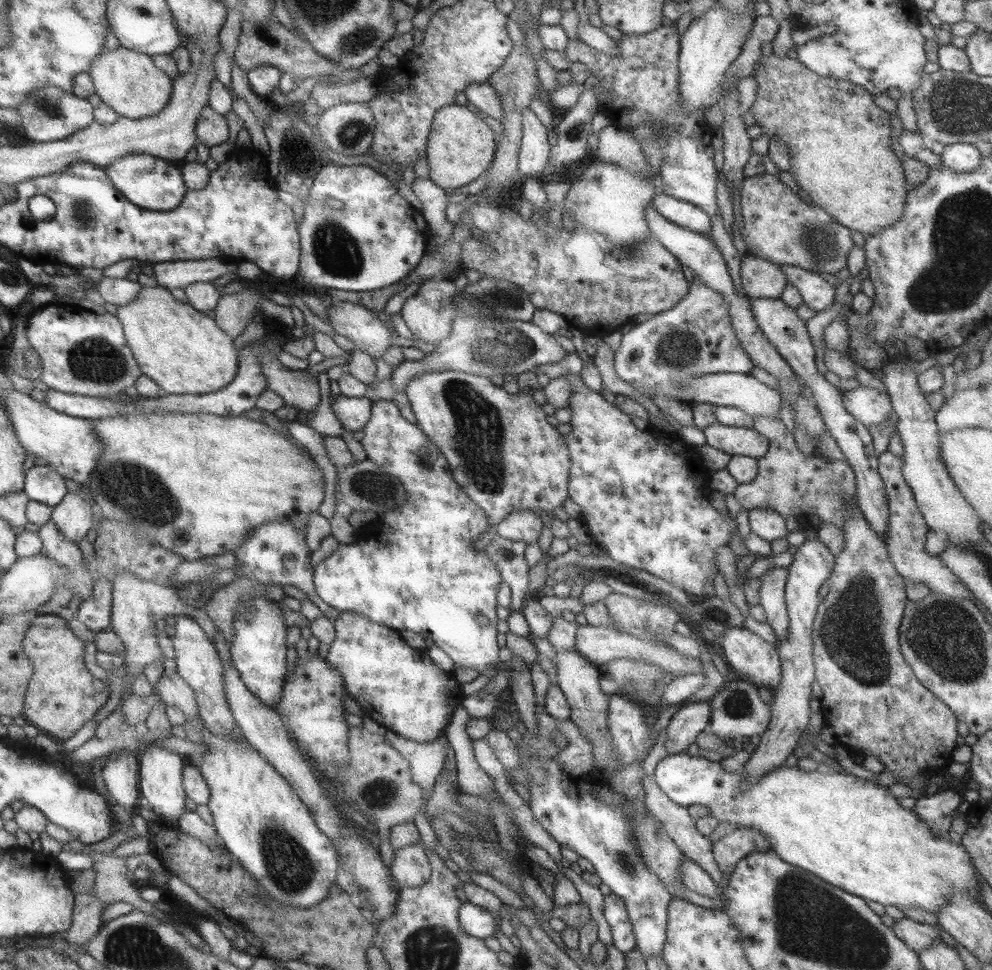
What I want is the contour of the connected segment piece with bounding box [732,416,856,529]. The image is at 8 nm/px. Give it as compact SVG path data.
M773 416L753 417L753 429L768 440L769 448L764 456L757 459L758 468L752 482L738 484L732 494L743 510L771 508L783 519L798 516L803 528L811 528L807 520L809 509L819 517L820 524L833 524L841 529L848 506L854 502L854 473L845 461L824 462L815 454L805 457L797 449L793 434L778 418Z

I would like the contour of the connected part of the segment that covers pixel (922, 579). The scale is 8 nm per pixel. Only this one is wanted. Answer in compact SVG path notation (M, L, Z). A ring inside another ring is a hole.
M889 451L877 454L877 458L878 474L884 485L889 510L888 526L882 542L885 548L887 548L891 564L893 564L899 576L902 576L904 580L909 580L912 583L923 583L930 593L970 600L965 584L943 564L943 560L939 560L937 555L929 555L923 548L929 529L925 525L924 519L914 502L912 493L901 475L902 458L895 456L895 454Z

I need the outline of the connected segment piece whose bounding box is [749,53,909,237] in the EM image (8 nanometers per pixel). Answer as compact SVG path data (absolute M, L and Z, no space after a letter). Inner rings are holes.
M773 53L763 60L759 69L755 69L755 71L752 72L752 77L757 81L757 91L749 110L754 125L760 128L761 135L769 136L769 139L777 136L779 142L785 144L785 148L789 150L790 169L788 171L791 173L793 180L799 185L799 188L811 199L813 205L823 208L837 224L842 224L850 231L859 232L863 237L883 231L883 229L893 225L895 221L899 220L899 216L901 216L903 209L905 209L905 198L907 198L909 186L905 180L903 162L899 161L889 146L891 140L889 132L891 132L892 129L890 127L890 116L874 104L873 94L869 94L869 92L861 88L861 86L851 84L851 82L847 82L846 80L819 76L815 74L815 72L811 72L808 68L803 67L796 59L793 60L786 56L785 58L777 58Z

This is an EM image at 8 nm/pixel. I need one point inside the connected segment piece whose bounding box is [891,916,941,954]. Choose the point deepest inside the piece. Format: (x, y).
(917, 936)

